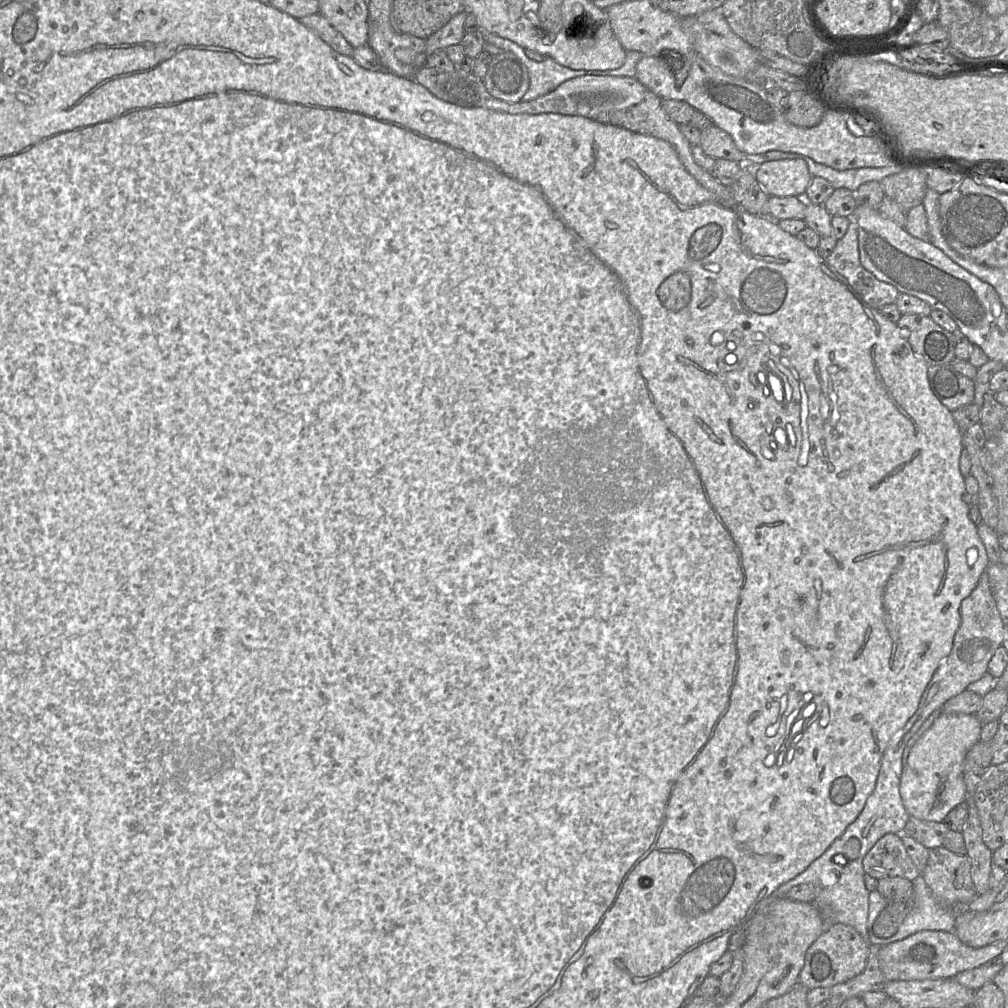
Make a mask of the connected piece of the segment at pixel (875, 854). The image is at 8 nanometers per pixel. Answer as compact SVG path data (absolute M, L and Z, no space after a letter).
M888 833L880 838L863 859L865 873L880 880L903 877L913 881L921 875L908 855L899 834Z

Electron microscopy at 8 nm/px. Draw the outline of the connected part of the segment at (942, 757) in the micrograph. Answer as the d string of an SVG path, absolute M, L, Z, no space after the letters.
M942 713L914 744L900 780L900 796L910 817L943 822L955 806L966 800L963 763L969 749L980 740L981 727L975 714Z

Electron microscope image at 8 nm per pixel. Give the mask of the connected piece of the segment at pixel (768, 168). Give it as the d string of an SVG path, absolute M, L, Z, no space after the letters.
M798 158L764 162L754 168L754 176L769 196L802 198L813 178L807 163Z

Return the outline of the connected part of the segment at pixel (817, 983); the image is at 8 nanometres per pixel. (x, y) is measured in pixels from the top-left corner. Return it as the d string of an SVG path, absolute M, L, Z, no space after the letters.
M833 924L827 928L808 948L805 963L799 975L799 982L808 989L832 988L863 972L870 952L870 944L853 927Z

